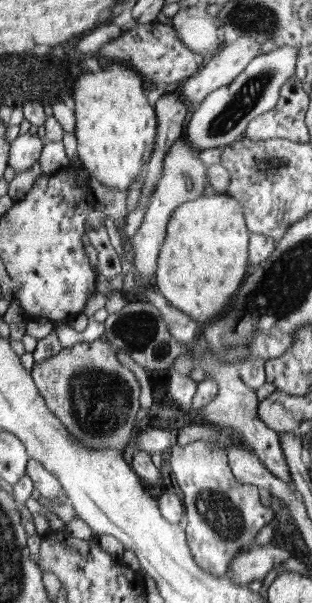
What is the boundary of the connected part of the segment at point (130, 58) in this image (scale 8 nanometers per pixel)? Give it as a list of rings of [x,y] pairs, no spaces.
[[[154,20],[150,24],[138,24],[123,32],[120,37],[106,42],[101,49],[96,52],[97,57],[108,57],[120,64],[128,64],[144,79],[151,83],[176,83],[184,82],[198,71],[198,67],[204,59],[202,55],[191,51],[177,38],[175,27],[171,23],[163,24]]]

